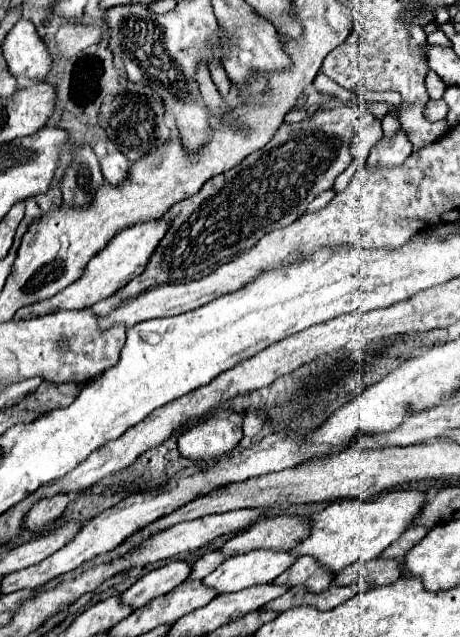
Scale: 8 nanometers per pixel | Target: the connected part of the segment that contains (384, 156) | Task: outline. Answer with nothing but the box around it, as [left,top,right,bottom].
[369,131,411,167]

